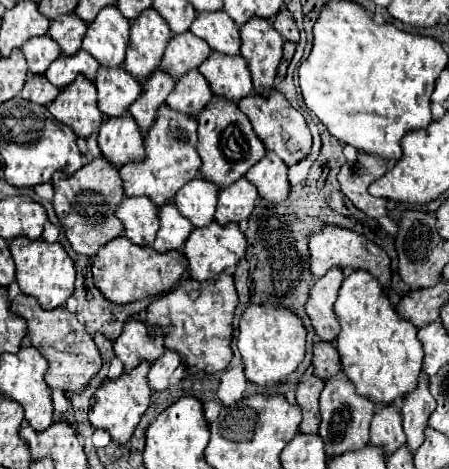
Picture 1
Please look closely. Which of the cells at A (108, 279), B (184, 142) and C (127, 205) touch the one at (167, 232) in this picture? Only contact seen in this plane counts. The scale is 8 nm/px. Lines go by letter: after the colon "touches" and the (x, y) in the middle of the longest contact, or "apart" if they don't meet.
A: touches (165, 251)
B: touches (166, 203)
C: touches (158, 226)

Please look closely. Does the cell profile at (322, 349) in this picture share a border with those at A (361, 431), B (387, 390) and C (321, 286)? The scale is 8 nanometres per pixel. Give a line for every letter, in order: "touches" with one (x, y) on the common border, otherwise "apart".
A: touches (332, 376)
B: touches (339, 356)
C: touches (326, 340)

